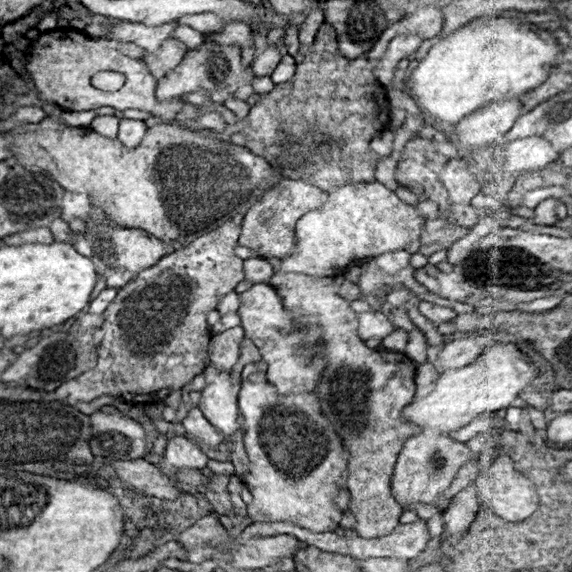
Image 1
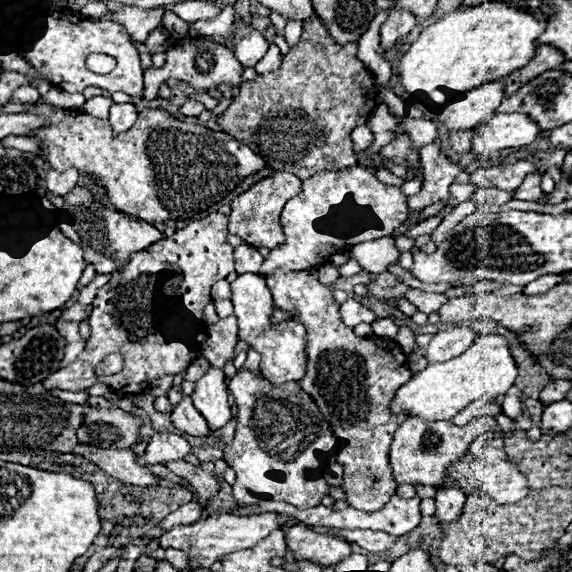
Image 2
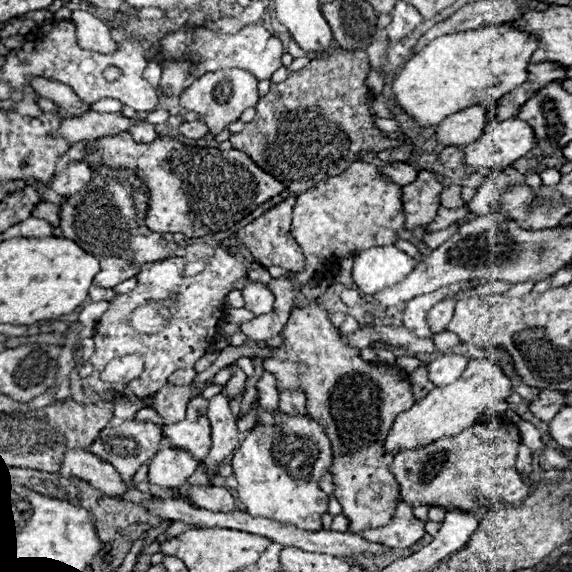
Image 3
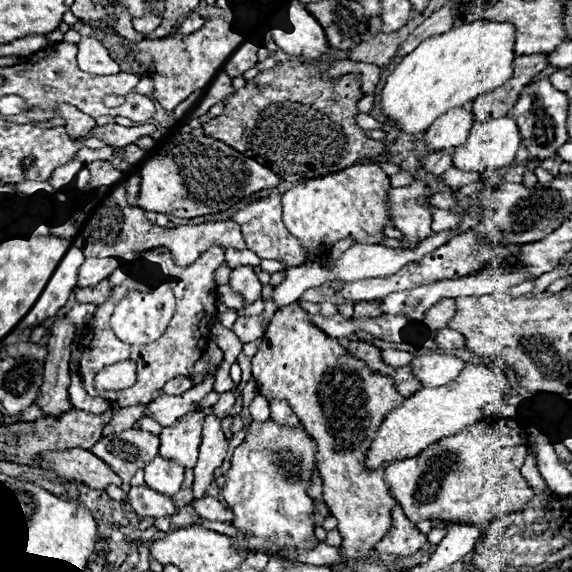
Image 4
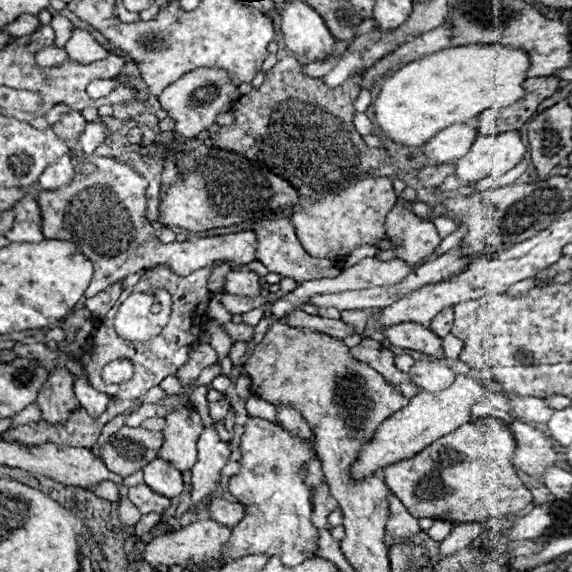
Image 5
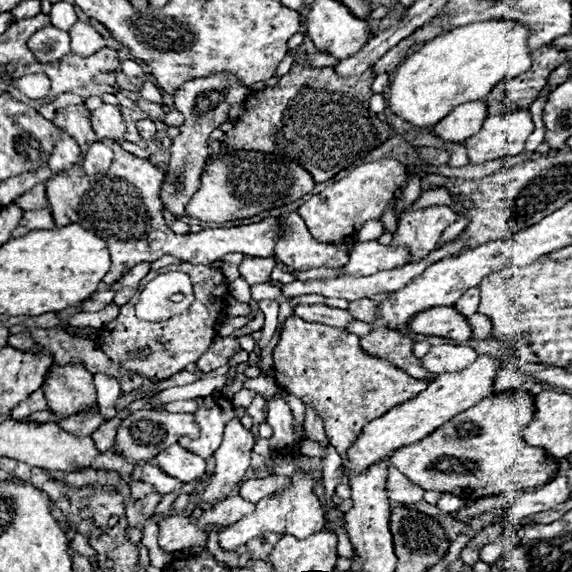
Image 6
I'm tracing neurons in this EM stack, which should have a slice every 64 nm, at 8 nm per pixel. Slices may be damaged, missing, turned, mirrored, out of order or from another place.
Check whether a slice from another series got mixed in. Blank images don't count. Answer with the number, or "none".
none

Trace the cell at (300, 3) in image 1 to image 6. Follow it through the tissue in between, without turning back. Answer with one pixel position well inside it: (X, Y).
(332, 26)

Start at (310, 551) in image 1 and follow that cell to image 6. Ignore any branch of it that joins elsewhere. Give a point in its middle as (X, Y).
(314, 560)

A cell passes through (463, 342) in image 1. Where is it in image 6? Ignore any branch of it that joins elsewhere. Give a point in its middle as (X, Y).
(441, 359)

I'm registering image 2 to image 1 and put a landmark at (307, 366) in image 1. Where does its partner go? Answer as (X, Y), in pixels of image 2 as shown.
(299, 353)

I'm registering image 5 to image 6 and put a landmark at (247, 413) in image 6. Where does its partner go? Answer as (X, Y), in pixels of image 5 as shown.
(219, 431)

